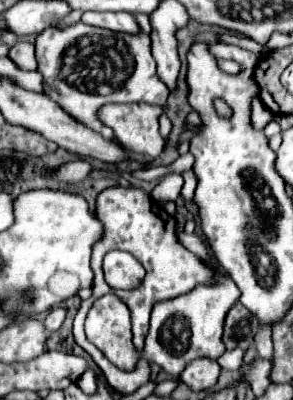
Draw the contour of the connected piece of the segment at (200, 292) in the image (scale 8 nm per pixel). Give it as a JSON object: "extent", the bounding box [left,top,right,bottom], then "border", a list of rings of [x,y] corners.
{"extent":[142,275,240,377],"border":[[[216,275],[216,279],[218,281],[214,285],[208,287],[200,285],[190,293],[154,305],[146,347],[142,351],[148,363],[156,363],[168,375],[178,377],[184,371],[186,363],[198,357],[208,357],[216,361],[224,353],[224,343],[222,343],[224,317],[228,309],[238,301],[240,291],[228,277]]]}

